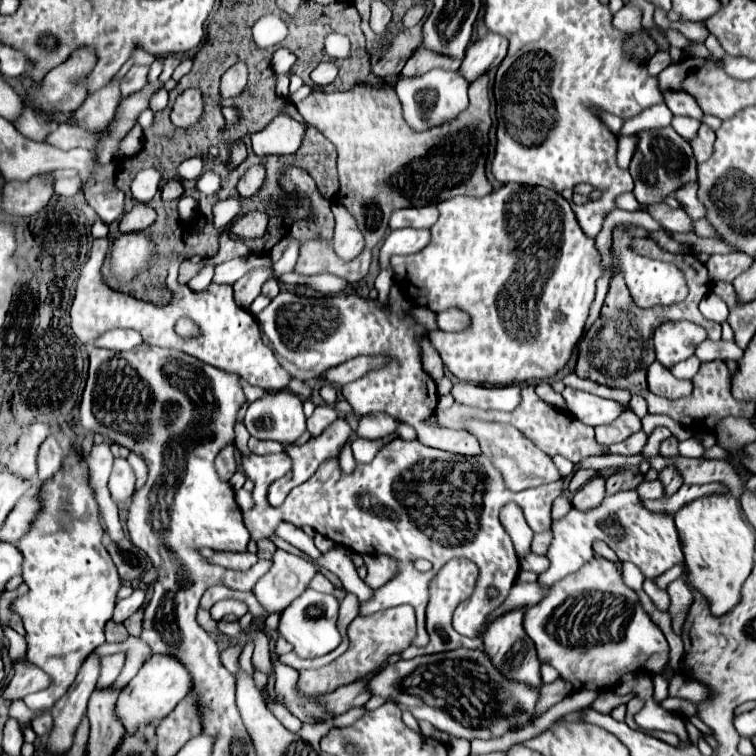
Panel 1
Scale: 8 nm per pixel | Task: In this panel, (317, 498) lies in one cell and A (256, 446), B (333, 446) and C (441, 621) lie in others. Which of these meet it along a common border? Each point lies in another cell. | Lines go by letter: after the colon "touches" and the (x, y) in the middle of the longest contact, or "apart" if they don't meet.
A: touches (267, 454)
B: touches (287, 473)
C: touches (465, 599)

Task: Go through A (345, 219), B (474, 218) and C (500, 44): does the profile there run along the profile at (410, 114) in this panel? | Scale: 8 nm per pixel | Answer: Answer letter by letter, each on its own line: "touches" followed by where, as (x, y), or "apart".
A: apart
B: apart
C: touches (462, 76)

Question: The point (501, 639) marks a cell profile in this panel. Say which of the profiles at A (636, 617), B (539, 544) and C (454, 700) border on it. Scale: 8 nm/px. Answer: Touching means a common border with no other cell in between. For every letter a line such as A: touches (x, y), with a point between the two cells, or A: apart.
A: touches (529, 638)
B: apart
C: touches (503, 675)

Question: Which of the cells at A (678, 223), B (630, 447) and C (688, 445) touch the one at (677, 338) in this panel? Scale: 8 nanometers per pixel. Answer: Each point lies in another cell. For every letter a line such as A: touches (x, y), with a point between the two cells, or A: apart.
A: apart
B: apart
C: apart

